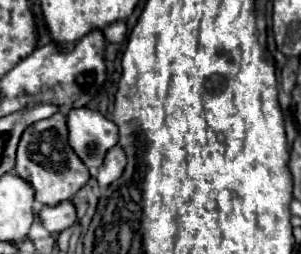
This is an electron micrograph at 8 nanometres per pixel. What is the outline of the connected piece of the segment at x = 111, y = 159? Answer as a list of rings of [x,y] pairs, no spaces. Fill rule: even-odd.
[[[116,144],[114,148],[110,148],[110,152],[104,158],[104,164],[98,168],[96,180],[98,180],[100,188],[106,188],[114,180],[118,180],[122,176],[122,172],[124,172],[124,166],[126,166],[124,148],[120,144]]]

